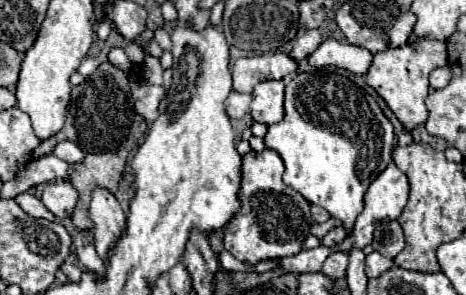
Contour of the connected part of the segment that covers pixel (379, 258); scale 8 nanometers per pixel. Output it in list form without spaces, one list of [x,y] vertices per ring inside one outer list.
[[[372,252],[366,256],[366,276],[368,278],[378,278],[384,272],[388,272],[390,268],[394,268],[394,260],[388,260],[378,252]]]

